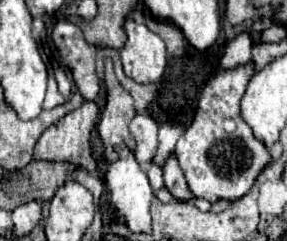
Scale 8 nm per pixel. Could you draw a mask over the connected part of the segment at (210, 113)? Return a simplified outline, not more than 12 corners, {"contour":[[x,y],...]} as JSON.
{"contour":[[253,61],[201,91],[175,157],[195,197],[245,197],[271,163],[239,113]]}

